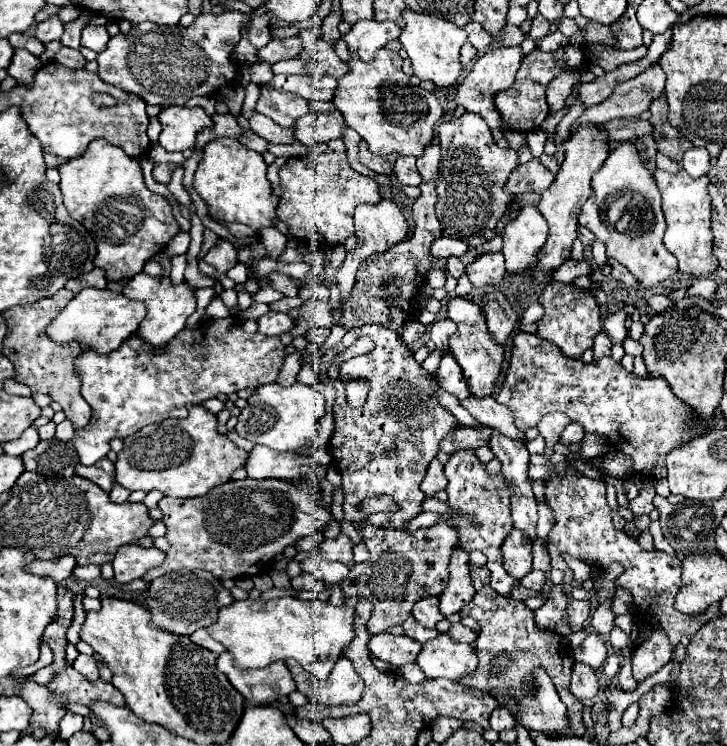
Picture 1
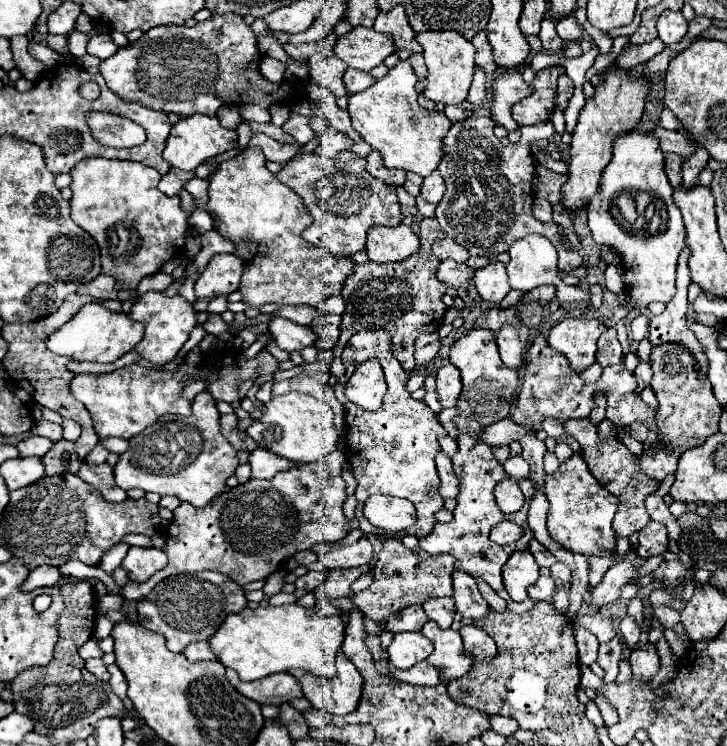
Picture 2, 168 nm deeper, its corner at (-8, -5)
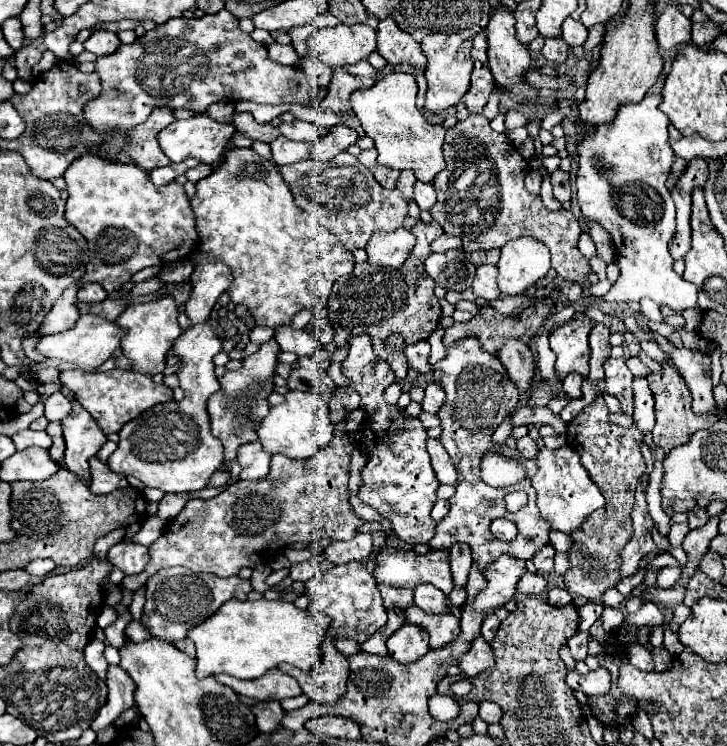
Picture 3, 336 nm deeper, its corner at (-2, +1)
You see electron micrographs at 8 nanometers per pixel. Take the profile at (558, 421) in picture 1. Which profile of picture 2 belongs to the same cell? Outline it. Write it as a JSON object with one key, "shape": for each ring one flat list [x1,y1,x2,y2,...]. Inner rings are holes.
{"shape":[[588,418,582,420,566,420,564,422,564,432,574,436,576,442,582,448,582,456,592,472,592,476,608,488,608,492,612,492,620,500,618,512,614,516,614,532,616,536,630,536,634,530,644,528,650,522,650,516,646,512,644,498,652,492,656,492,658,484,652,478,646,478,640,470,638,470,638,456,630,454,628,448,616,438,616,436,608,436,608,438,598,438,598,428,592,426,592,422]]}

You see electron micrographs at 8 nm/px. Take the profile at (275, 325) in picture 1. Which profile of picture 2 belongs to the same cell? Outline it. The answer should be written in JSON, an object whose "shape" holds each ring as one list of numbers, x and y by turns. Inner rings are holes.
{"shape":[[274,318,268,324,268,330,274,336,276,344,286,352,302,350,302,348,316,342,316,334,314,334,314,330,310,326,296,324,296,322,288,320,288,318]]}

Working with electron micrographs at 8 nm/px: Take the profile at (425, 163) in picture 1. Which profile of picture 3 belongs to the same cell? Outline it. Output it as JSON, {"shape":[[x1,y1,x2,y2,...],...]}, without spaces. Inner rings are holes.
{"shape":[[416,182,414,186,414,202,420,206,420,210,430,210,436,202,436,192,432,184,424,184,424,182]]}

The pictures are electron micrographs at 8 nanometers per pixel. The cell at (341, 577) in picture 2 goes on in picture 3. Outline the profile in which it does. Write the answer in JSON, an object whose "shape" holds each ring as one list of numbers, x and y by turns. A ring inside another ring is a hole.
{"shape":[[348,562,342,566,334,566,332,570,312,578,306,588,312,602,308,608,310,616,328,616,328,636,332,638,354,638,358,644,364,644,374,632,378,632,386,624,386,610,376,588,376,580,366,570,364,562]]}

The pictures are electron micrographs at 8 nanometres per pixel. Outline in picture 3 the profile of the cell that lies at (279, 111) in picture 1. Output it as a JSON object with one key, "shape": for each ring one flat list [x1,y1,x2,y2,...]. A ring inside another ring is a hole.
{"shape":[[294,120,294,122,282,122,278,124,278,130,282,136,290,140,304,140,304,142,314,142,318,136,324,136,326,130,308,122,308,120]]}

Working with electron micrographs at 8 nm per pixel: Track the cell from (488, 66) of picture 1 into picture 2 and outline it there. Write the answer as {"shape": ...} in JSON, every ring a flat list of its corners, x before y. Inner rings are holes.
{"shape":[[512,70,512,72,504,72,498,74,494,78,494,98,492,98,492,108,490,108,490,118,494,120,494,124,506,128,508,132,512,130,520,130,520,126,514,122,510,108,512,104,520,102,522,98,530,96,530,86,522,80,522,72]]}

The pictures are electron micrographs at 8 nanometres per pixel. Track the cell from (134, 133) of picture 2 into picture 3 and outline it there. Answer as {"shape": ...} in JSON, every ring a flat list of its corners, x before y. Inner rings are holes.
{"shape":[[220,10,216,14,206,14,202,18,172,18,158,28,146,32,134,44,122,44,118,52,110,56,100,56,96,60,96,72,102,80,102,94,96,100,90,100,84,107,86,120,98,132,108,130,130,130,136,124,142,124,150,112,158,106,186,108,198,114,204,114,206,108,220,100,252,100,258,104,302,104,308,108,316,98,318,86,312,86,308,74,300,66,284,66,268,58,264,44,252,40,250,34,242,32,238,20]]}

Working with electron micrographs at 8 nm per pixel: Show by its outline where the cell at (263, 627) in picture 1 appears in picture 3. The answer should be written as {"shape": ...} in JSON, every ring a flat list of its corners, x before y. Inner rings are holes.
{"shape":[[228,600,204,624,190,628,188,638,196,644,196,676,228,674,240,680,254,680,266,670,288,662,300,670,310,670,320,660,320,644,326,640,328,618,314,620,306,610,298,610,284,600,240,602]]}

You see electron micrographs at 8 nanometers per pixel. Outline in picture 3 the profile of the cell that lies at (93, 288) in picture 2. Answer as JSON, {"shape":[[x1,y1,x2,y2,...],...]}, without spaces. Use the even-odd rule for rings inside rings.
{"shape":[[88,282,88,284,84,284,84,286,78,290,78,300,88,302,88,304,92,304,92,302,102,302,106,296,108,296,108,294,104,292,104,288,98,286,98,284,94,284,94,282]]}

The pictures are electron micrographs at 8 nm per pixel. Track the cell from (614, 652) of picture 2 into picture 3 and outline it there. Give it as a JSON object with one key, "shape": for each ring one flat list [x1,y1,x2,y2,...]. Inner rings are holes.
{"shape":[[598,668,594,672,588,672,586,676,580,676,575,678,575,672,573,670,567,670,567,684,570,684,571,688,586,694,586,696,600,696,600,694,606,694,610,690,610,674,606,668]]}

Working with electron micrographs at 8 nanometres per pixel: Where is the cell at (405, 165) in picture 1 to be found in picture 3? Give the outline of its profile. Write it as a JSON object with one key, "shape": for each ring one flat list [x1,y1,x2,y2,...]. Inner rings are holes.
{"shape":[[404,170,404,172,400,174,400,178,398,178,398,186,396,186,396,188,404,194,406,200,410,200,412,194,414,194,414,182,416,182,416,176,414,176,414,172,410,172,410,170]]}

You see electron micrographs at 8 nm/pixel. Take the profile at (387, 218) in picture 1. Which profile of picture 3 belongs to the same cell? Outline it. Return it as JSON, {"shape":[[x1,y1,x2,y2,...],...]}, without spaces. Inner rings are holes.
{"shape":[[406,228,394,232,374,232,365,250,367,261,380,268,400,268,414,248,414,234]]}

